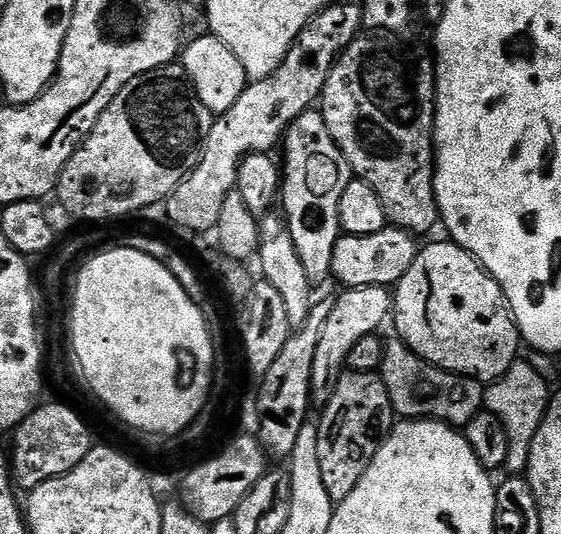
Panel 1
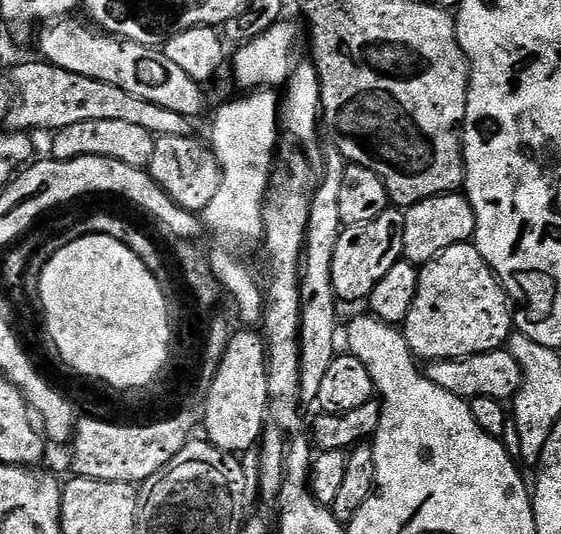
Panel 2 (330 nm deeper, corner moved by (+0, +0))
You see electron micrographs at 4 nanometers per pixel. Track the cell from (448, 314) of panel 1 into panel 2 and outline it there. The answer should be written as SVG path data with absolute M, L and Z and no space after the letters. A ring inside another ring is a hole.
M475 243L455 244L420 268L418 294L402 331L413 357L421 361L461 360L503 349L514 331L514 308Z

